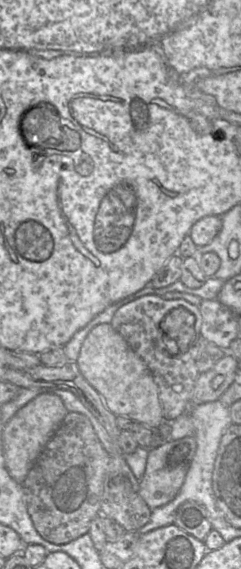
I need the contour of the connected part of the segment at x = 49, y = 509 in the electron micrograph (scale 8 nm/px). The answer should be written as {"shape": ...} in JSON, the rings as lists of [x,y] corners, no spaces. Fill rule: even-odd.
{"shape":[[[68,412],[22,484],[27,511],[43,539],[66,544],[89,532],[91,521],[102,515],[101,499],[109,462],[110,454],[87,416]]]}

